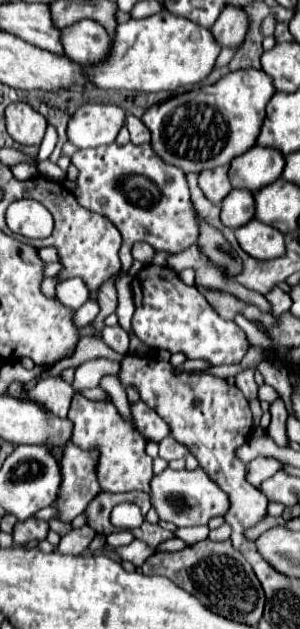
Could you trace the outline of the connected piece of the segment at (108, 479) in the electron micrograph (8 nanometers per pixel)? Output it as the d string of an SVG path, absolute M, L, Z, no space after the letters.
M74 394L68 418L74 422L72 442L84 450L98 448L100 464L98 464L98 480L100 488L106 492L132 492L144 490L148 492L152 472L152 458L144 452L146 440L138 430L134 430L128 422L124 422L114 410L112 402L94 402L80 394Z

